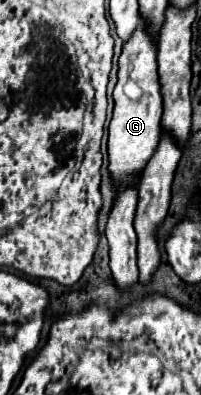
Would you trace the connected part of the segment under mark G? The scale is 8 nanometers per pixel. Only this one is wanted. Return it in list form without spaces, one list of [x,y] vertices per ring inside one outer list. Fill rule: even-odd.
[[[140,21],[132,39],[124,45],[120,55],[118,83],[114,89],[114,117],[110,121],[108,137],[108,173],[112,179],[114,193],[126,191],[138,185],[144,167],[156,153],[156,141],[160,141],[160,117],[162,117],[162,95],[158,83],[158,63],[156,45],[144,33],[144,21]]]

